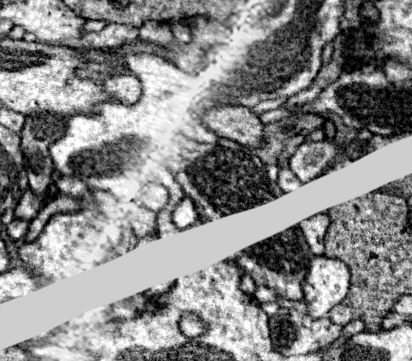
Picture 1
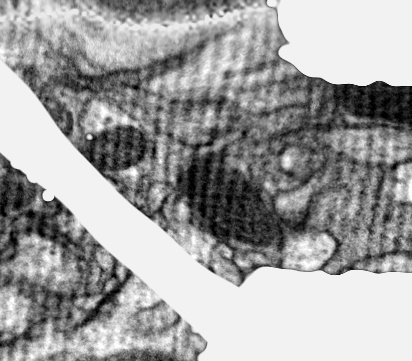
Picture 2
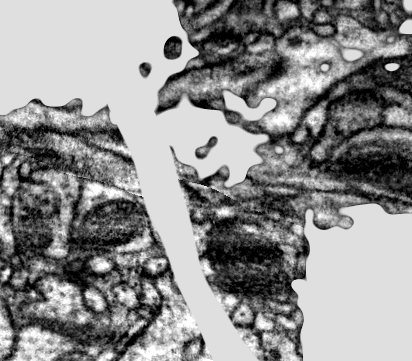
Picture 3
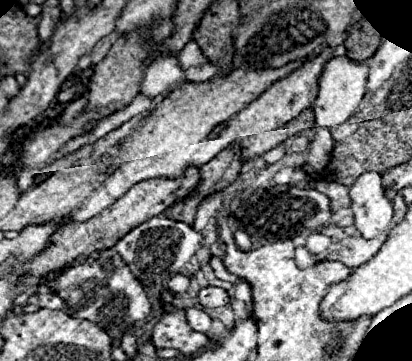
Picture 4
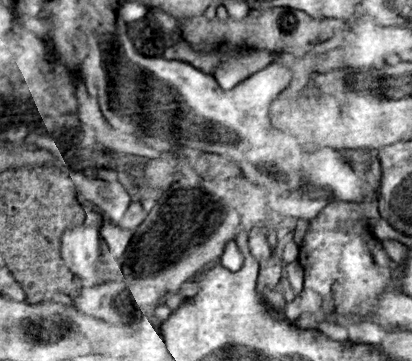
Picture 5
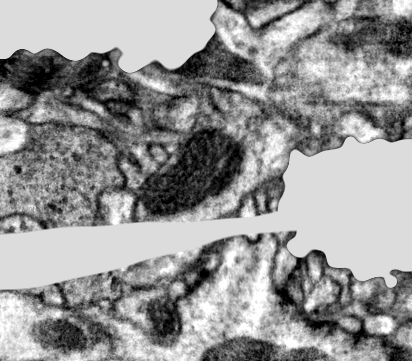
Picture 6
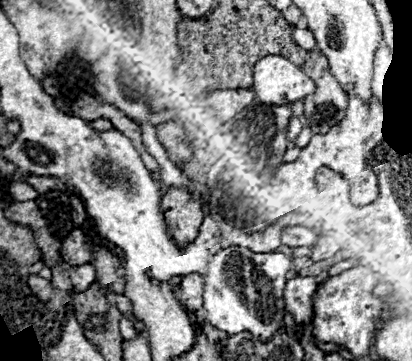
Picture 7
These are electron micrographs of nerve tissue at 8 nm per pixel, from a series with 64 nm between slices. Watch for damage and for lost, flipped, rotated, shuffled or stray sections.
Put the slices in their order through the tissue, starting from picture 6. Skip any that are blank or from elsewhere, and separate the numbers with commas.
6, 5, 1, 7, 2, 3, 4

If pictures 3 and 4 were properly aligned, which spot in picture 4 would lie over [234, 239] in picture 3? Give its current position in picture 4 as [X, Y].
[242, 205]

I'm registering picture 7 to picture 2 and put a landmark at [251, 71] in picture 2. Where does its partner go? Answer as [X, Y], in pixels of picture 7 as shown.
[138, 192]

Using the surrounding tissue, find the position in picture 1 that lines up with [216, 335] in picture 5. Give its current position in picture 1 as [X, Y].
[218, 332]

